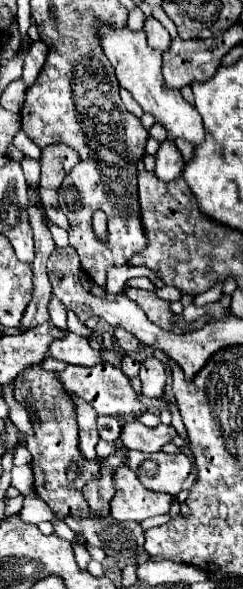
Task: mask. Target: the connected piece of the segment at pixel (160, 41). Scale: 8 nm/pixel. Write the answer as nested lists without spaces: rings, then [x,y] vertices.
[[[146,16],[144,32],[146,32],[148,38],[150,38],[150,46],[158,48],[160,52],[164,52],[164,48],[168,48],[168,44],[170,44],[170,34],[168,34],[166,28],[164,28],[158,20],[154,20],[152,16]]]

